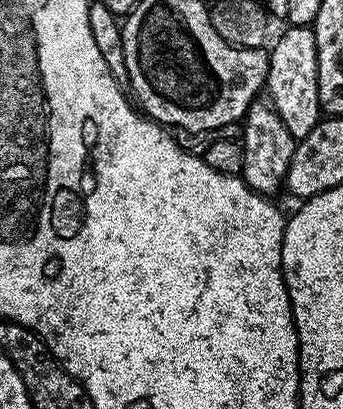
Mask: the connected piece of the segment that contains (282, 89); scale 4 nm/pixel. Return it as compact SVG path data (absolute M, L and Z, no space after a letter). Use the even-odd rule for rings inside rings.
M310 25L291 26L279 38L275 51L270 51L271 74L283 82L275 90L273 109L281 116L283 123L295 139L309 136L321 120L321 99L319 97L319 66L317 65L317 44L315 32Z

